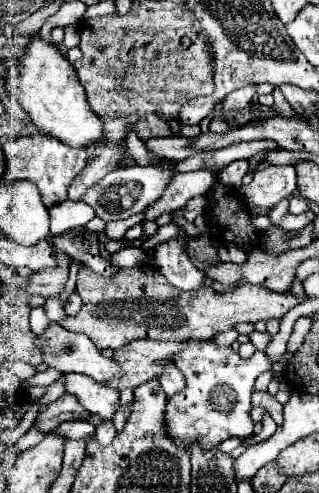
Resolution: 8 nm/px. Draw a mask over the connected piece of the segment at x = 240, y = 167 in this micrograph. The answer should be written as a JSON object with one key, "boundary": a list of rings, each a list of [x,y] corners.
{"boundary":[[[237,160],[222,168],[217,172],[218,181],[225,185],[240,188],[242,179],[249,170],[249,162],[247,160]]]}

